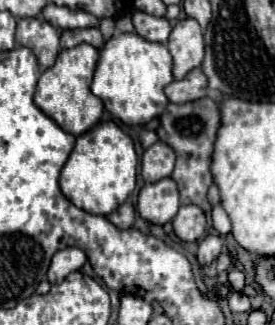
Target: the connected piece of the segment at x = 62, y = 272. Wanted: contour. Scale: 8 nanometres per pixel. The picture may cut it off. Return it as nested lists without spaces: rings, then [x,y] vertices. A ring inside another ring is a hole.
[[[66,247],[58,251],[52,259],[52,265],[48,269],[48,281],[62,283],[72,271],[78,271],[86,263],[86,253],[78,247]]]

